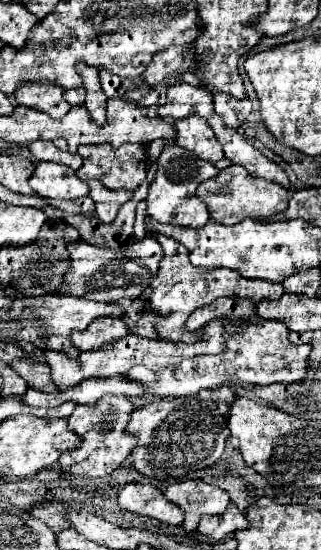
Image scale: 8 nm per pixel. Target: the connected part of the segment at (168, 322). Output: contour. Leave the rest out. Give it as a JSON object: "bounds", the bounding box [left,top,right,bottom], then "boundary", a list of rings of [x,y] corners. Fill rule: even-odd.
{"bounds":[151,235,283,343],"boundary":[[[156,235],[163,250],[163,259],[157,277],[151,283],[151,309],[161,315],[157,319],[157,331],[161,337],[171,339],[171,341],[183,341],[183,343],[193,343],[195,333],[183,331],[185,319],[189,317],[191,311],[215,301],[217,297],[249,297],[251,301],[259,303],[261,299],[277,299],[283,295],[283,285],[281,283],[269,283],[269,281],[259,281],[259,279],[245,279],[237,271],[228,268],[202,268],[191,265],[189,261],[189,251],[173,238],[164,235]]]}

